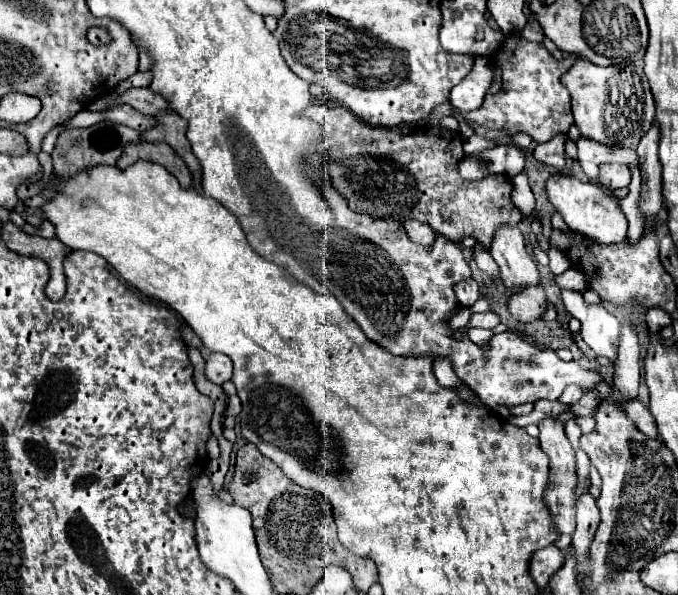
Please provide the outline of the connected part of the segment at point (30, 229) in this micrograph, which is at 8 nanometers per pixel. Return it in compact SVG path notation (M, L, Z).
M44 220L39 227L34 227L34 225L26 223L26 225L24 225L24 231L26 231L26 233L30 233L30 235L36 234L48 239L55 237L54 226L48 220Z

